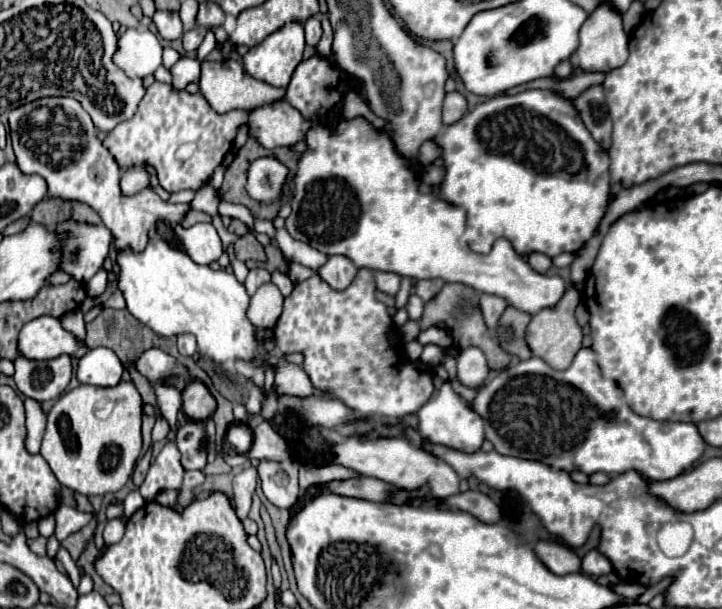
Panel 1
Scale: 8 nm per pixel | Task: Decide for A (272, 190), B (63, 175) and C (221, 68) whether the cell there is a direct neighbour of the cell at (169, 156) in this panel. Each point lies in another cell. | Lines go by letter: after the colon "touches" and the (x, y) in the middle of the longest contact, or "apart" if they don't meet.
A: apart
B: touches (111, 155)
C: touches (220, 112)

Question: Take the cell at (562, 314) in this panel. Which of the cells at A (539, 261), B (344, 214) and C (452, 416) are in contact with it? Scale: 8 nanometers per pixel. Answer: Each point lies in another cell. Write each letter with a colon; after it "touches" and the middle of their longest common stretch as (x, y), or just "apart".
A: apart
B: touches (553, 305)
C: apart

